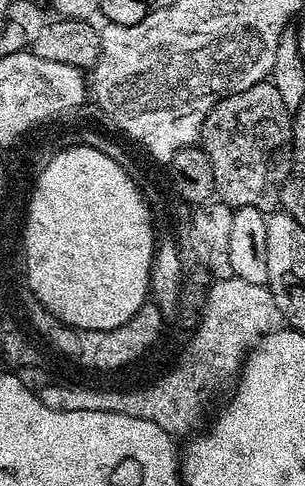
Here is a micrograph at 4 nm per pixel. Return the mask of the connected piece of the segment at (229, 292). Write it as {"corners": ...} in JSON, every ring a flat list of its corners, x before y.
{"corners":[[233,276,211,283,204,297,200,326,181,351,180,362,165,377,158,378,145,389,91,389,88,385,49,383,39,390,40,402,54,411,110,411,134,415,134,419,158,423,162,431,173,435,199,430,204,409,211,407,215,397,223,398,235,386,248,352,267,333,282,325,278,306,267,285,246,283,246,279]]}

